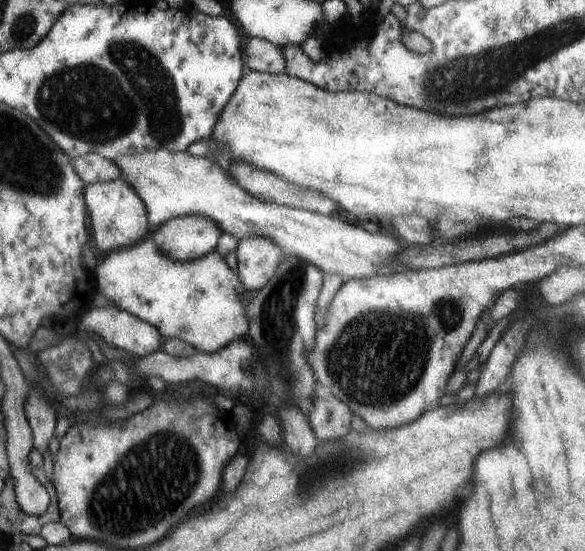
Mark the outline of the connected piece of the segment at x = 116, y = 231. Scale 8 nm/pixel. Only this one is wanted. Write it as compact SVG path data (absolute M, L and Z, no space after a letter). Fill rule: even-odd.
M122 178L86 185L84 187L86 213L91 217L93 241L99 251L127 248L152 232L143 200Z

